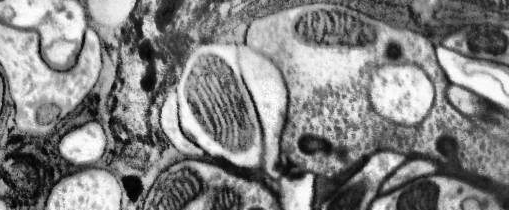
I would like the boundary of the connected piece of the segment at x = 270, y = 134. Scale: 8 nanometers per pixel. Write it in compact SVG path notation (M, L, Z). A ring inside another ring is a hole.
M243 45L243 57L241 57L241 71L243 71L243 81L253 97L253 103L257 107L259 113L259 121L263 127L263 173L269 175L271 179L281 177L281 169L279 169L279 141L281 141L281 133L285 127L285 117L287 117L287 89L285 89L285 81L279 73L279 69L273 65L273 61L269 61L265 55L251 51Z

